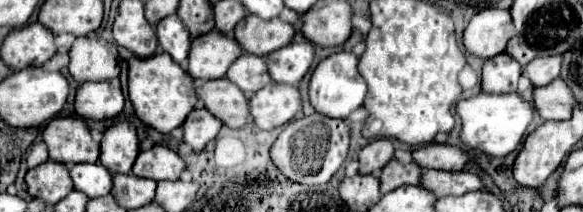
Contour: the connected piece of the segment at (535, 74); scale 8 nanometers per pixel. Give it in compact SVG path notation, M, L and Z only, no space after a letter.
M535 57L535 61L531 61L525 69L523 75L529 77L529 81L533 83L533 87L541 87L547 85L549 81L557 79L561 73L561 57Z

